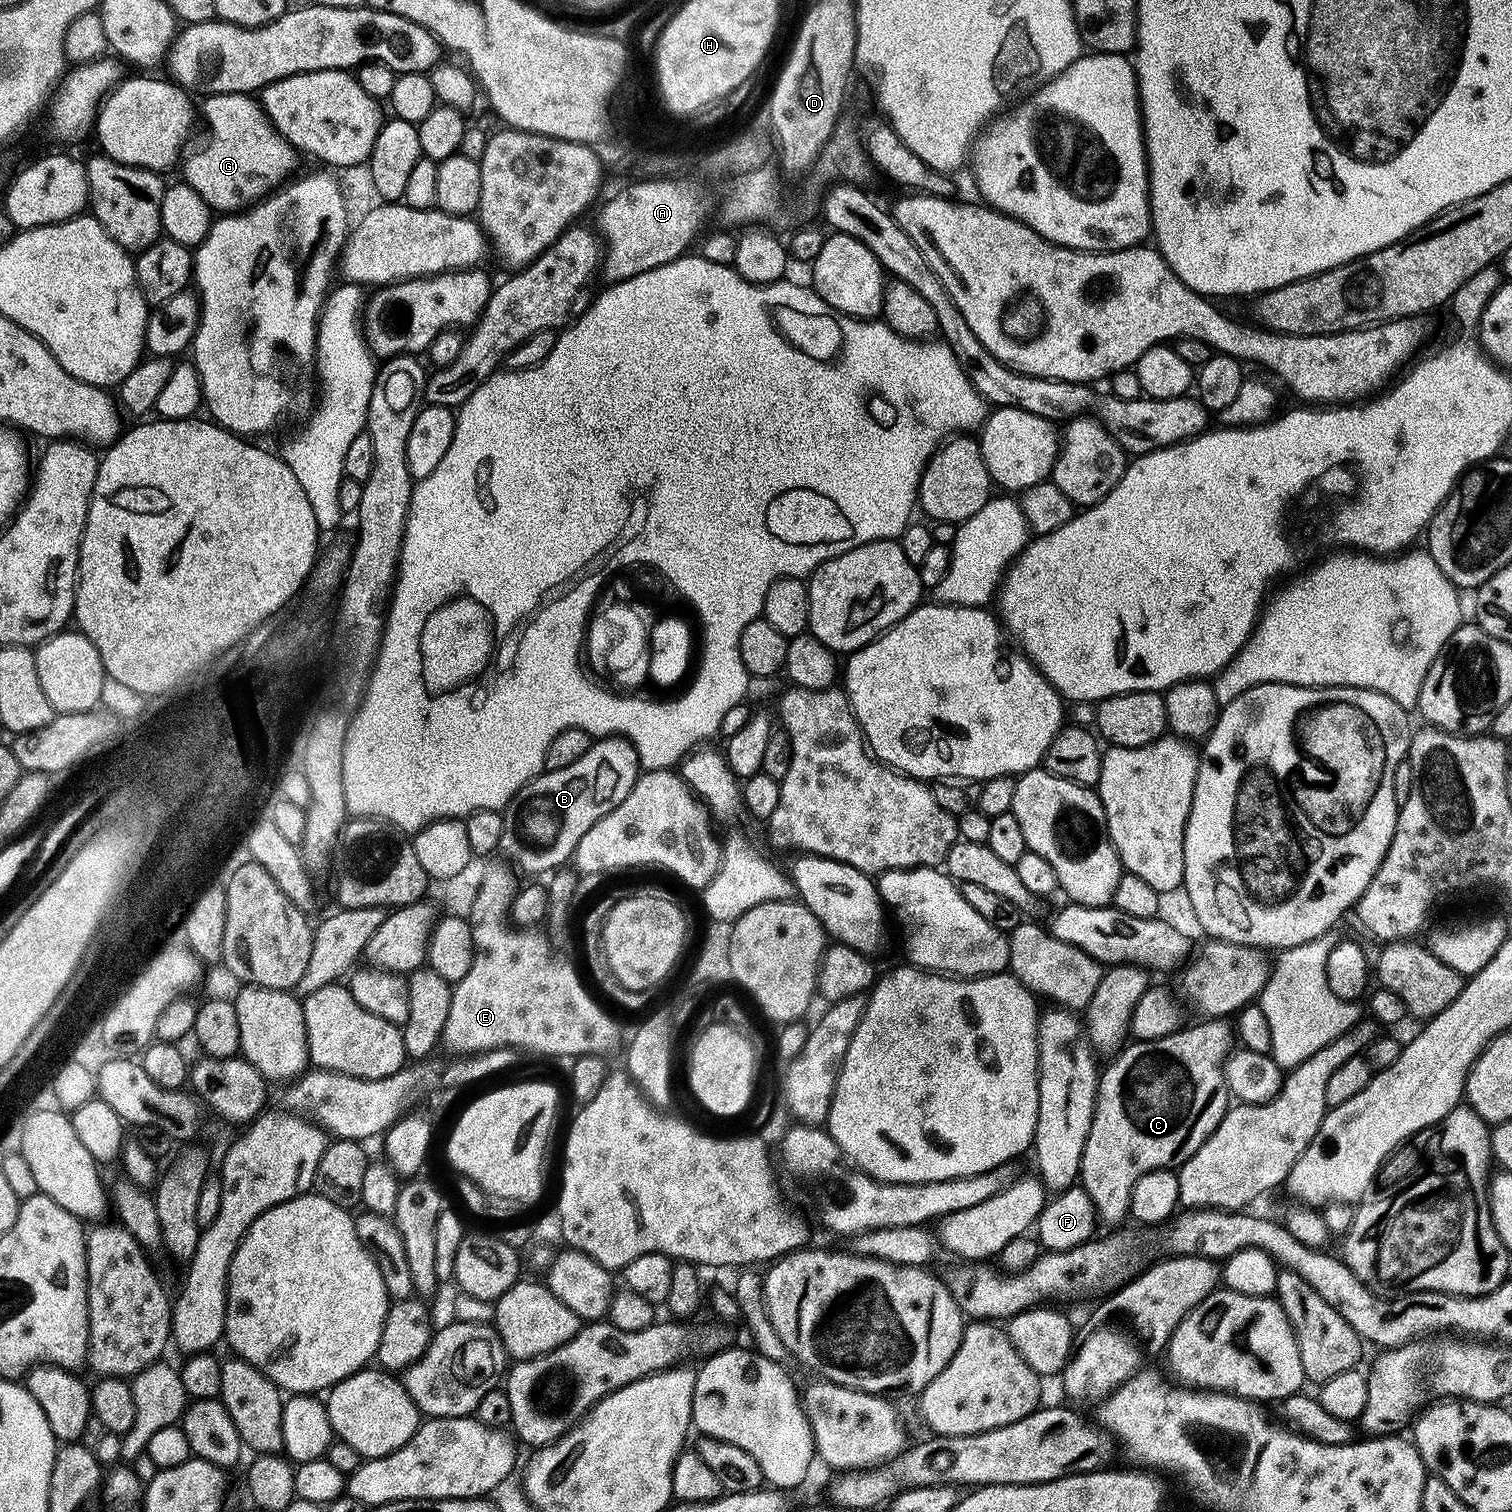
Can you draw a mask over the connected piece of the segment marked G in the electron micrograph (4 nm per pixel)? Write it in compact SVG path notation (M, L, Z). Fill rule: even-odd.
M217 92L205 95L203 100L208 141L198 145L193 152L183 153L182 180L202 194L213 213L235 214L264 199L280 187L285 177L295 173L298 152L268 121L267 114L251 95Z

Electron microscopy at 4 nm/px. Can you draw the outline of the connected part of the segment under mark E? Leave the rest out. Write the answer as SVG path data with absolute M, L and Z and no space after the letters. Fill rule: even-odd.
M504 864L487 865L477 897L474 898L472 912L466 917L472 925L476 957L470 970L466 970L466 978L455 981L452 989L450 1014L446 1018L442 1037L443 1047L448 1047L457 1057L474 1056L494 1051L495 1048L514 1048L567 1058L608 1054L620 1040L615 1022L584 989L579 974L562 957L552 953L553 941L543 931L515 927L510 923L509 912L518 891L517 873L508 872L509 865Z

